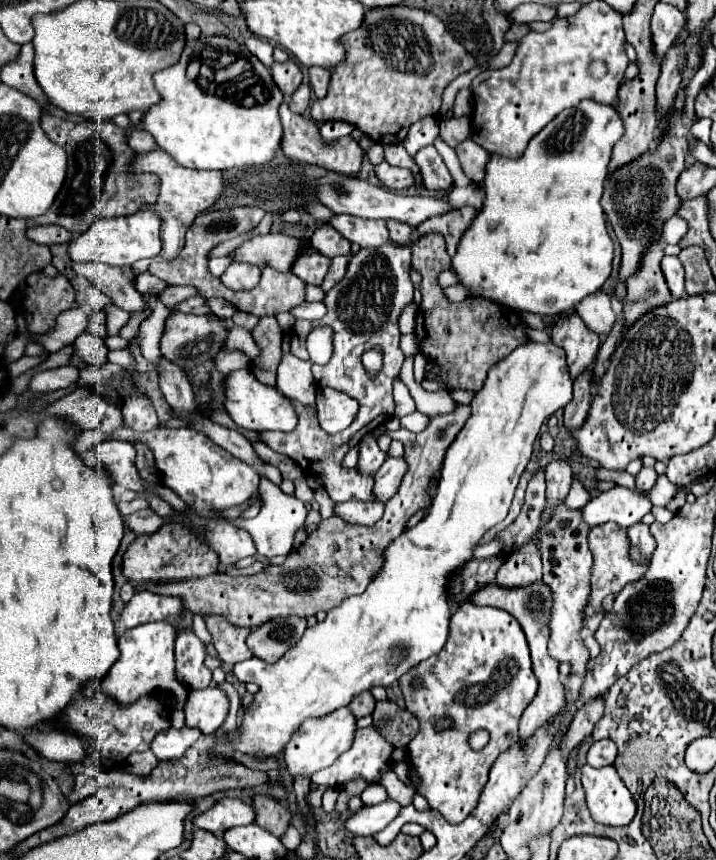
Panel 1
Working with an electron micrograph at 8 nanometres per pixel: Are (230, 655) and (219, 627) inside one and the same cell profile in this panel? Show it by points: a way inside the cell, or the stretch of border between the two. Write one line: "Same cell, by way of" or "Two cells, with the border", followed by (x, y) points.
Same cell, by way of (232, 642)

